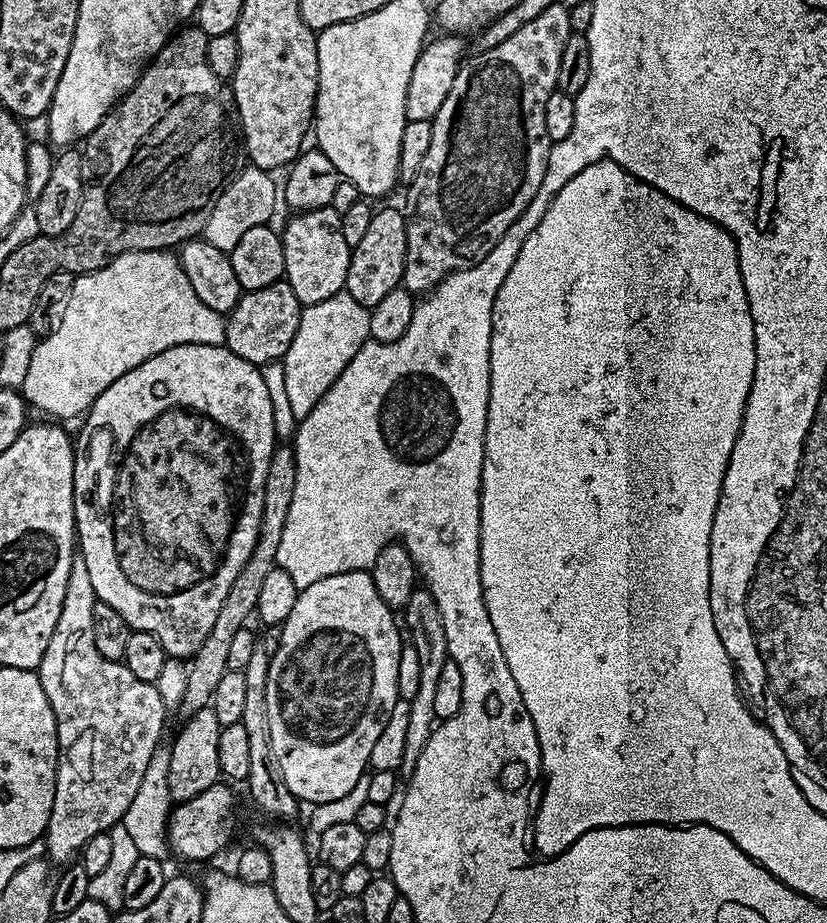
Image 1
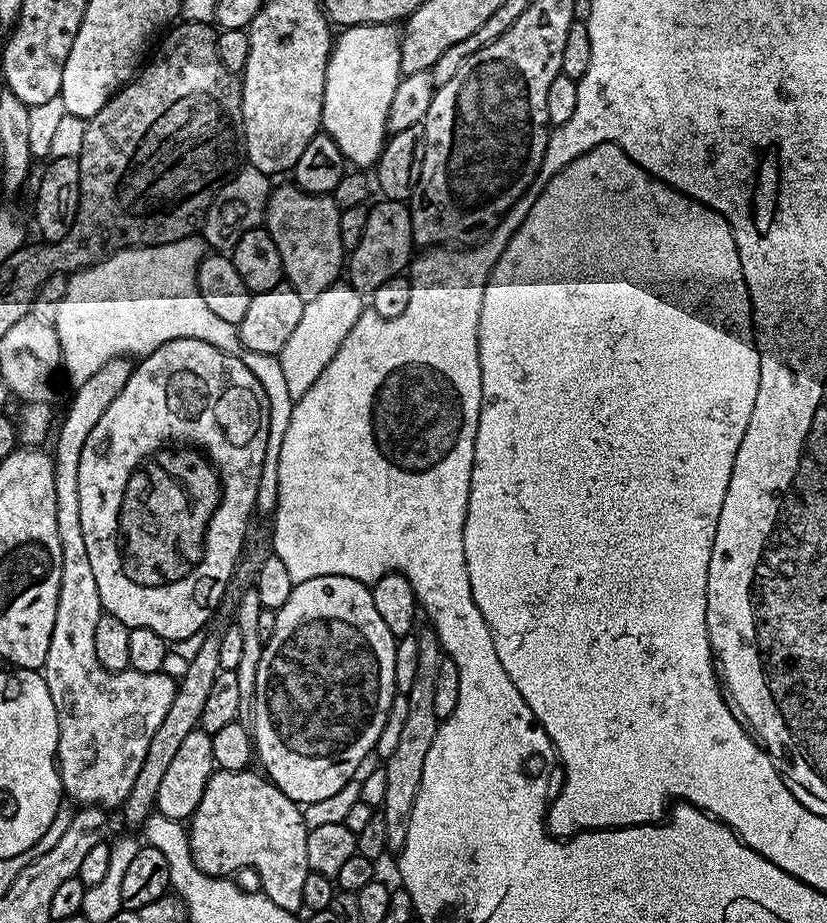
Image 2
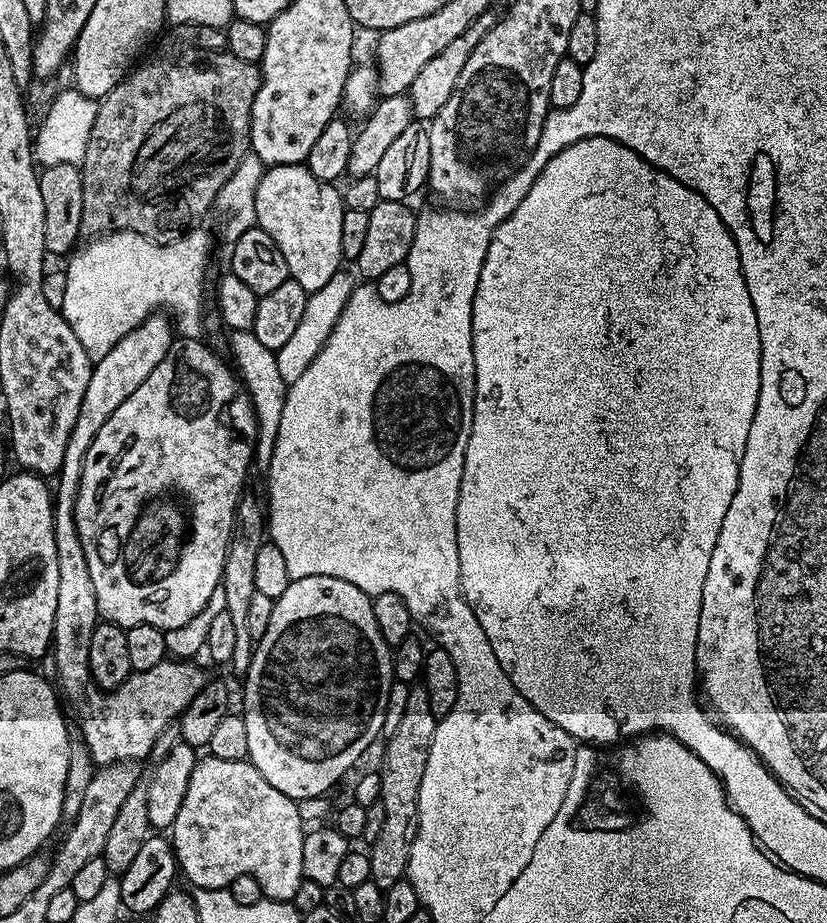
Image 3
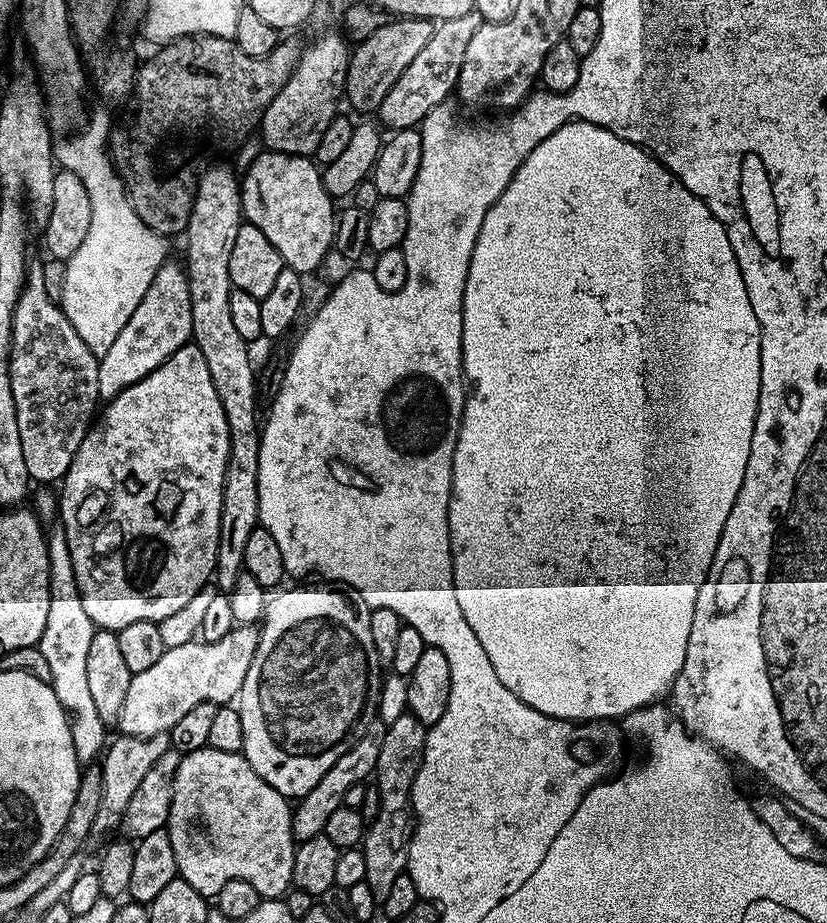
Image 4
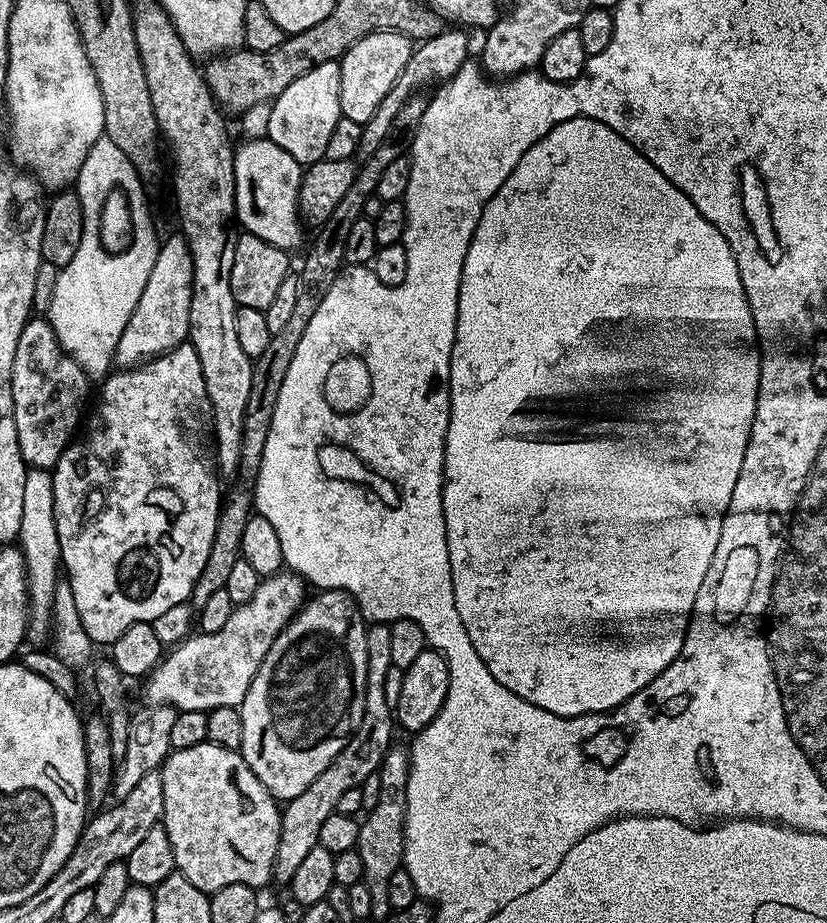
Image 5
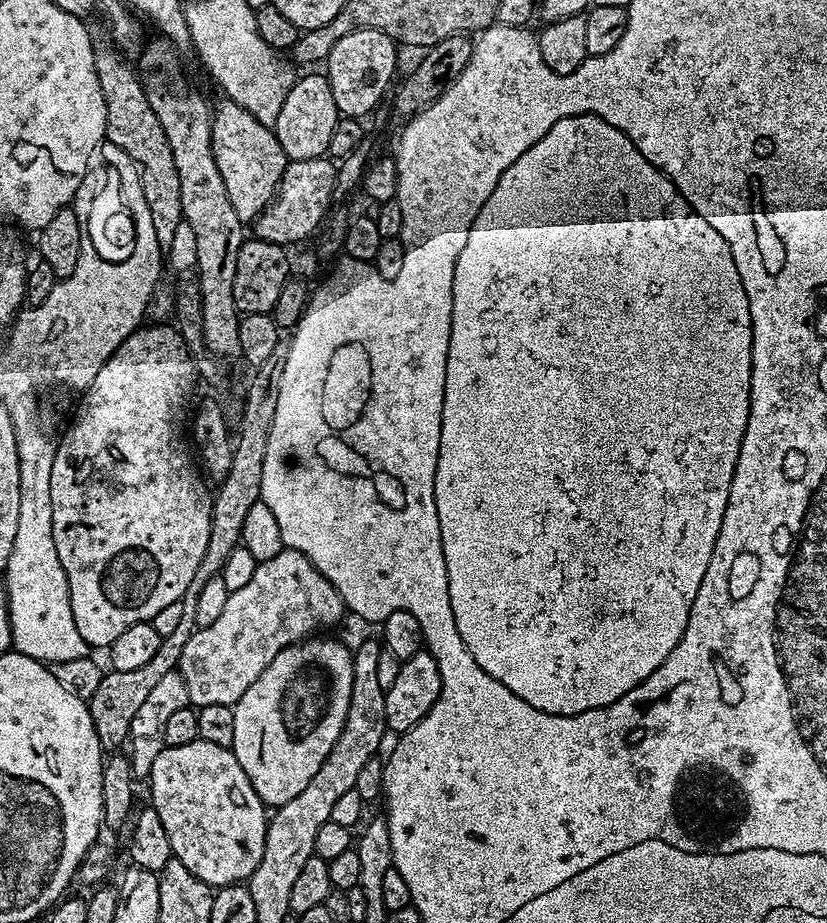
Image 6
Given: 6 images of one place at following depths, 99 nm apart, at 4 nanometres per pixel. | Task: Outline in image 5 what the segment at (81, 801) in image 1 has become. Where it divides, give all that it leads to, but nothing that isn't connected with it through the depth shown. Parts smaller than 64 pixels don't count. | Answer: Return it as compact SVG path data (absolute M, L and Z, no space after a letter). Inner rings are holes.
M183 234L168 236L159 241L154 267L150 269L150 278L146 278L146 287L122 338L118 338L115 363L120 368L131 368L145 360L152 360L177 348L188 340L190 322L190 302L192 301L192 283L194 282L194 258L190 254L188 240ZM281 570L273 576L263 577L258 590L254 590L254 598L250 598L250 602L245 604L235 605L229 620L226 621L226 626L222 626L222 630L189 635L161 659L147 677L148 685L144 688L144 696L148 700L145 701L149 705L168 704L171 708L181 712L198 710L209 713L213 708L222 706L239 708L241 702L246 698L246 690L250 686L254 674L258 674L258 666L262 666L262 658L266 658L266 650L270 650L270 646L274 646L274 638L278 638L281 630L304 607L306 603L304 588L306 589L305 581L291 570Z

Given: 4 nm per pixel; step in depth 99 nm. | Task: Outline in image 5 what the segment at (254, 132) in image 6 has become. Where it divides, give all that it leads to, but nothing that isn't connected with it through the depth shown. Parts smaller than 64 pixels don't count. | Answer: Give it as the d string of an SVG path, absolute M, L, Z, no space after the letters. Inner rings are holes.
M245 139L244 145L235 149L234 194L236 195L236 219L243 231L262 238L285 250L293 250L300 244L300 178L302 165L282 146L273 140Z

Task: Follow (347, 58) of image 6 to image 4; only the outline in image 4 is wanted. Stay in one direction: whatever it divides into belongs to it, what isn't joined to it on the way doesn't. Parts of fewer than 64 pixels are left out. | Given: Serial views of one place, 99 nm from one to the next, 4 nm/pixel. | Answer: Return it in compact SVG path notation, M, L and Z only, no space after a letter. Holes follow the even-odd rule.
M396 18L386 22L370 38L359 41L355 45L348 61L348 82L346 85L346 100L360 112L375 113L380 107L382 98L398 82L402 70L422 54L422 48L430 42L434 24L431 20L413 20L411 18Z

